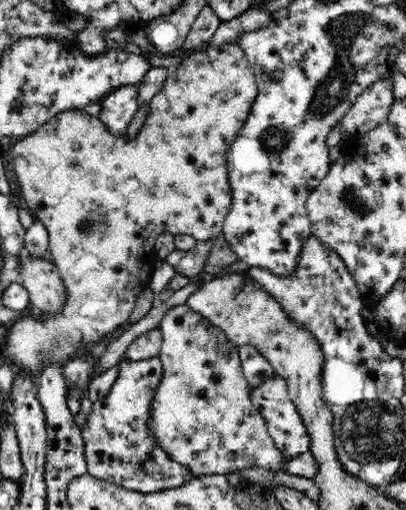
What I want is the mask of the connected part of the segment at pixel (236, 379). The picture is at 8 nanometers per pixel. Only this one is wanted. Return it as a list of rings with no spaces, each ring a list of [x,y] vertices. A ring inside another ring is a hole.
[[[188,303],[172,307],[164,315],[158,329],[164,335],[164,343],[158,355],[162,361],[162,381],[156,387],[148,419],[154,441],[160,443],[170,459],[186,465],[194,477],[230,475],[250,467],[280,471],[278,467],[286,465],[288,457],[276,447],[262,413],[252,403],[252,387],[244,377],[238,345],[232,343],[220,327],[212,325],[210,319],[188,307]]]

